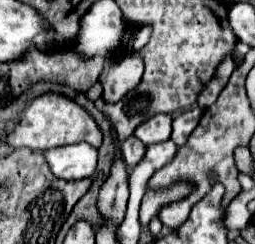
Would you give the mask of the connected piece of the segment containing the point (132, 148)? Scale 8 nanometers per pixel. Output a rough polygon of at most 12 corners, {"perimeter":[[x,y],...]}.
{"perimeter":[[135,137],[121,143],[121,153],[131,171],[145,153],[145,145]]}

